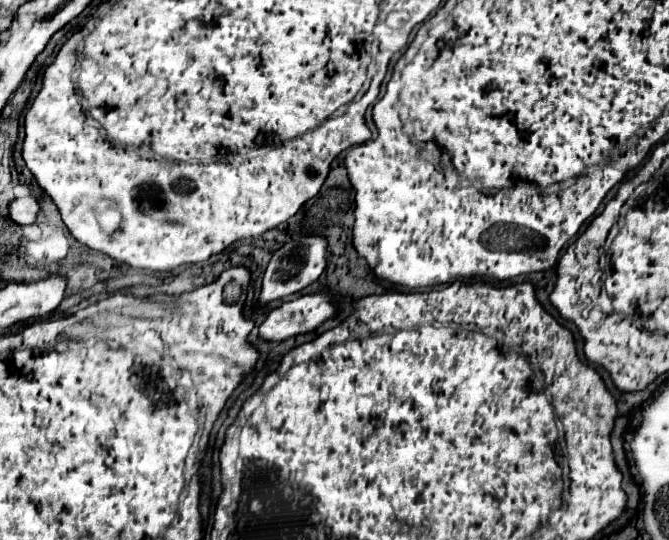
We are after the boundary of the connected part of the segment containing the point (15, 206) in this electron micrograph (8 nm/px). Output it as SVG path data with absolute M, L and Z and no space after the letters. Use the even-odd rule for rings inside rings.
M31 194L23 196L23 198L17 198L9 204L9 220L19 224L19 226L33 224L35 218L37 218L37 212L39 212L39 202Z

